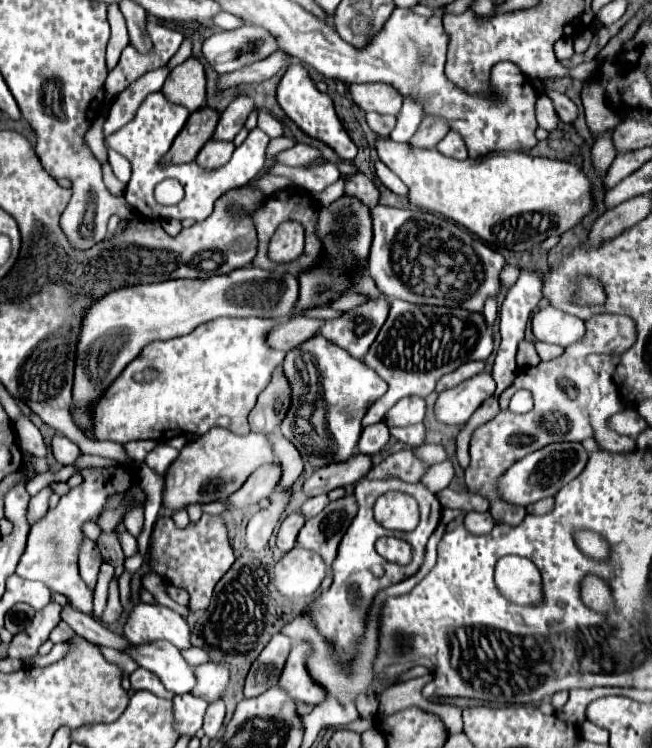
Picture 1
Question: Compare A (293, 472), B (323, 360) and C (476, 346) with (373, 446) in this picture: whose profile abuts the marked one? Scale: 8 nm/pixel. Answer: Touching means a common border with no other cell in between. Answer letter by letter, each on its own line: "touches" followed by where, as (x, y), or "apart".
A: apart
B: touches (358, 439)
C: touches (372, 424)

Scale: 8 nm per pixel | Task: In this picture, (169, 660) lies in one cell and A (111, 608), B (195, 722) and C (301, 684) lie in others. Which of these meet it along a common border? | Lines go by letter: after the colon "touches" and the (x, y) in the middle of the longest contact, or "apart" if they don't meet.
A: apart
B: touches (181, 694)
C: apart

